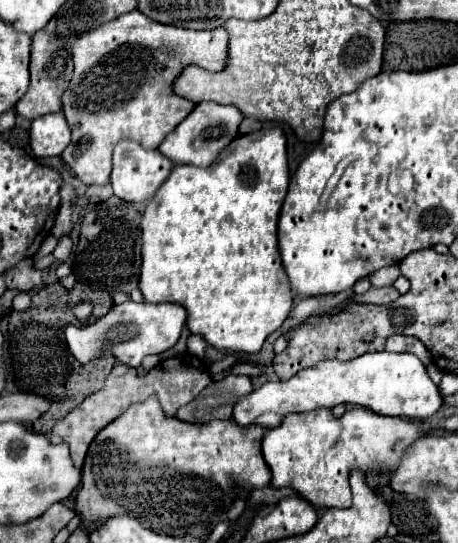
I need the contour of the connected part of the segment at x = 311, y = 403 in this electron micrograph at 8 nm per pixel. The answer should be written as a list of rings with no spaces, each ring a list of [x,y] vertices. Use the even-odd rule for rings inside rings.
[[[374,351],[350,361],[320,361],[316,367],[302,369],[288,381],[268,381],[236,401],[232,419],[238,425],[254,423],[270,429],[278,427],[286,413],[306,413],[318,407],[332,409],[338,403],[362,405],[380,415],[426,419],[440,409],[442,397],[416,355]]]

